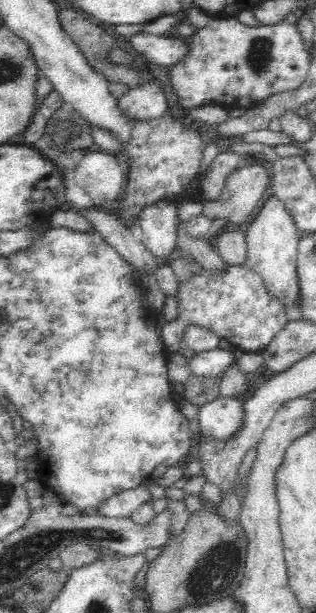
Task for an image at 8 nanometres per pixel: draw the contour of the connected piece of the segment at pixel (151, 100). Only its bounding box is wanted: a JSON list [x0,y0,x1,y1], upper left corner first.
[117,82,167,122]

